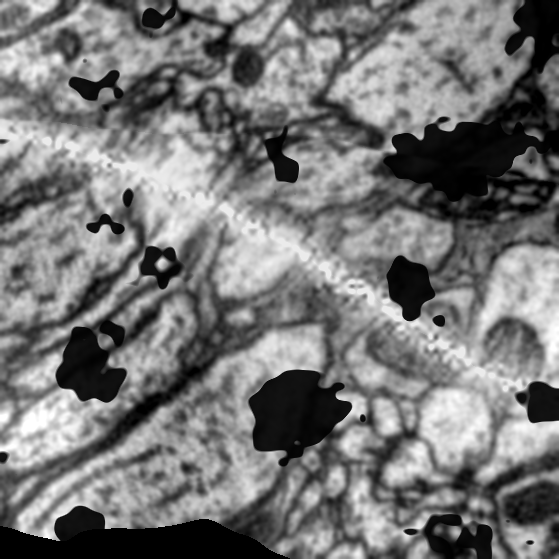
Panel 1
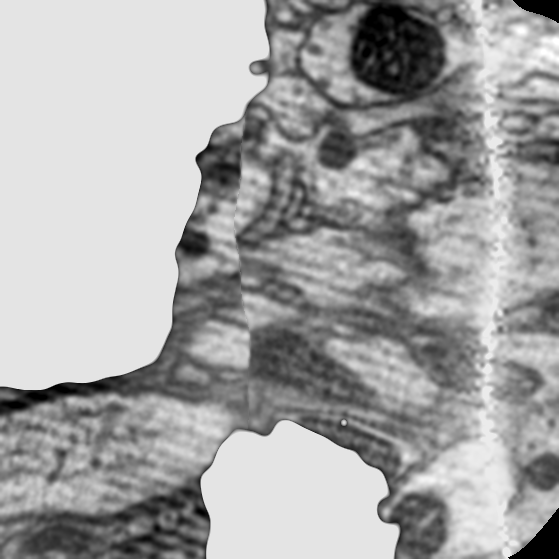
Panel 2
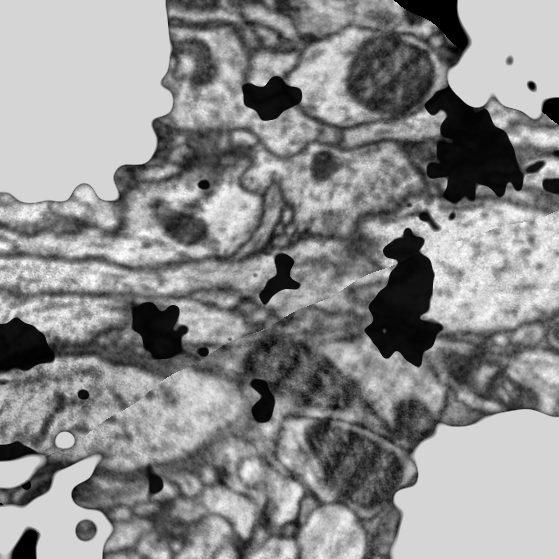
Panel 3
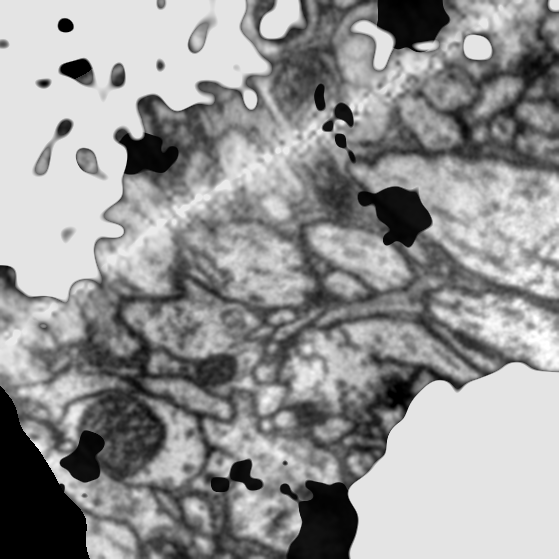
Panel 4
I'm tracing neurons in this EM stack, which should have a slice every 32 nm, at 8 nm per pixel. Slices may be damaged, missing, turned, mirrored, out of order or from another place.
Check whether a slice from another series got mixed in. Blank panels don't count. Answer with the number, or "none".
none

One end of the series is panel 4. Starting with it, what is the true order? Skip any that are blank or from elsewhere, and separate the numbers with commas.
4, 1, 2, 3

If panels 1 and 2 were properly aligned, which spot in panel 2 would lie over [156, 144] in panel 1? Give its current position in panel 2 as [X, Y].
[207, 194]

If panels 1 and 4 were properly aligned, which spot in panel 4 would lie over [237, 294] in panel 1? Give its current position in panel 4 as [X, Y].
[403, 261]

